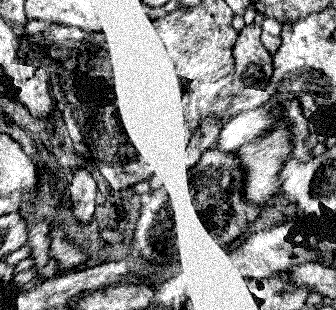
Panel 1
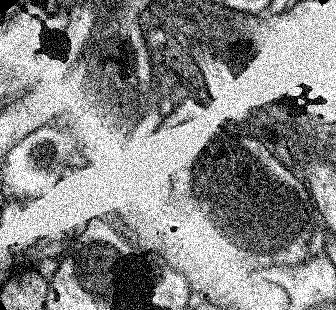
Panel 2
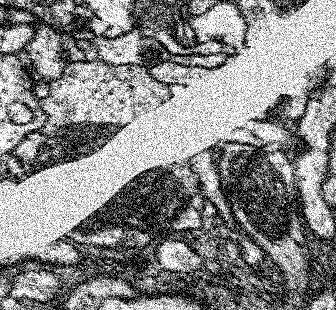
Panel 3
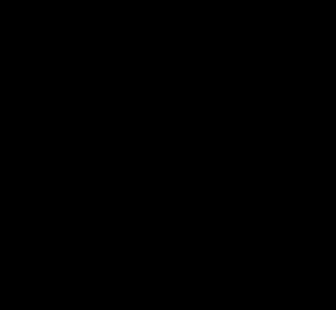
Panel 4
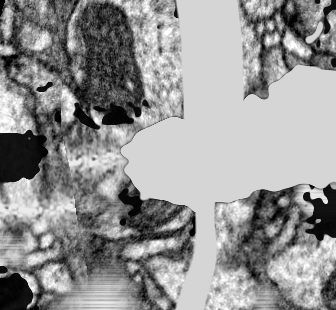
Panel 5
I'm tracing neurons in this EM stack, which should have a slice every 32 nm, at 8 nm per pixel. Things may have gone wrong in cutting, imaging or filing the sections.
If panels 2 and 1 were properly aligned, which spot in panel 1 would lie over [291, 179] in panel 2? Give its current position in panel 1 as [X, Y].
[60, 101]

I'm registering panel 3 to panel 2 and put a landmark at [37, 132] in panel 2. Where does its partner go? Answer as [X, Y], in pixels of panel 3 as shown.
[302, 108]

